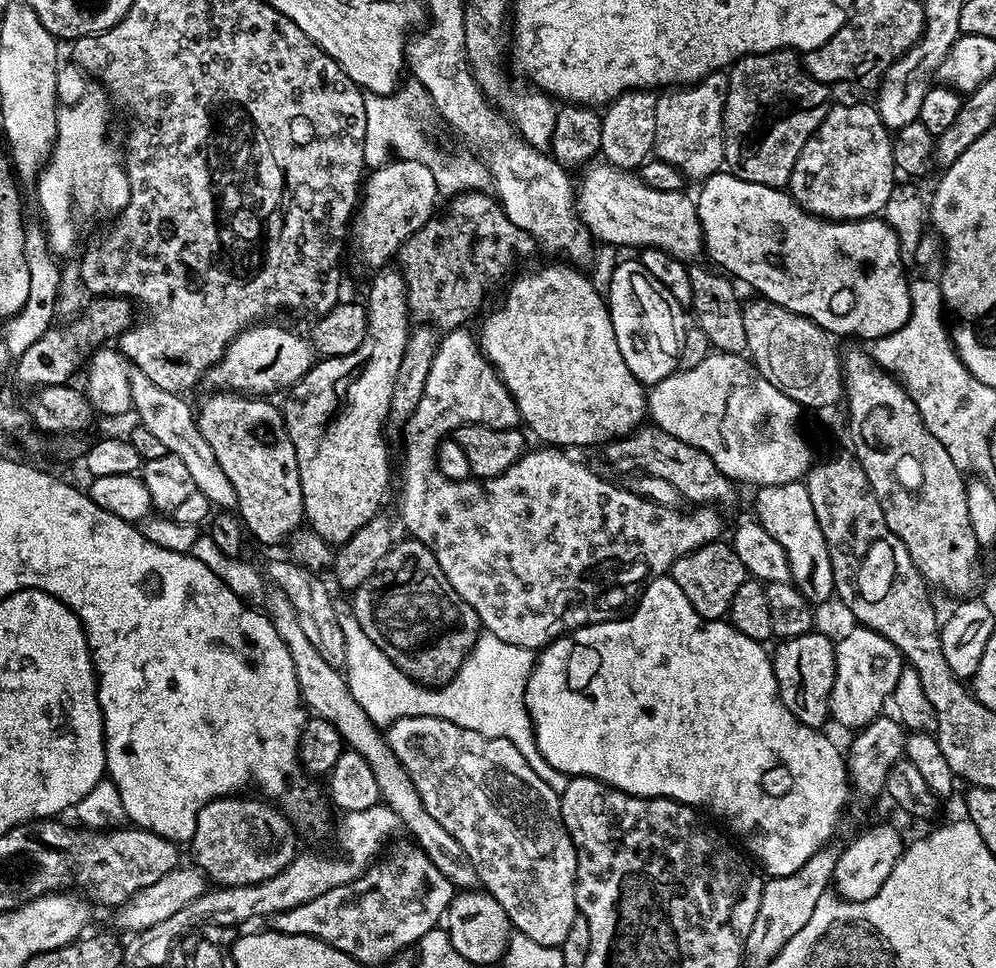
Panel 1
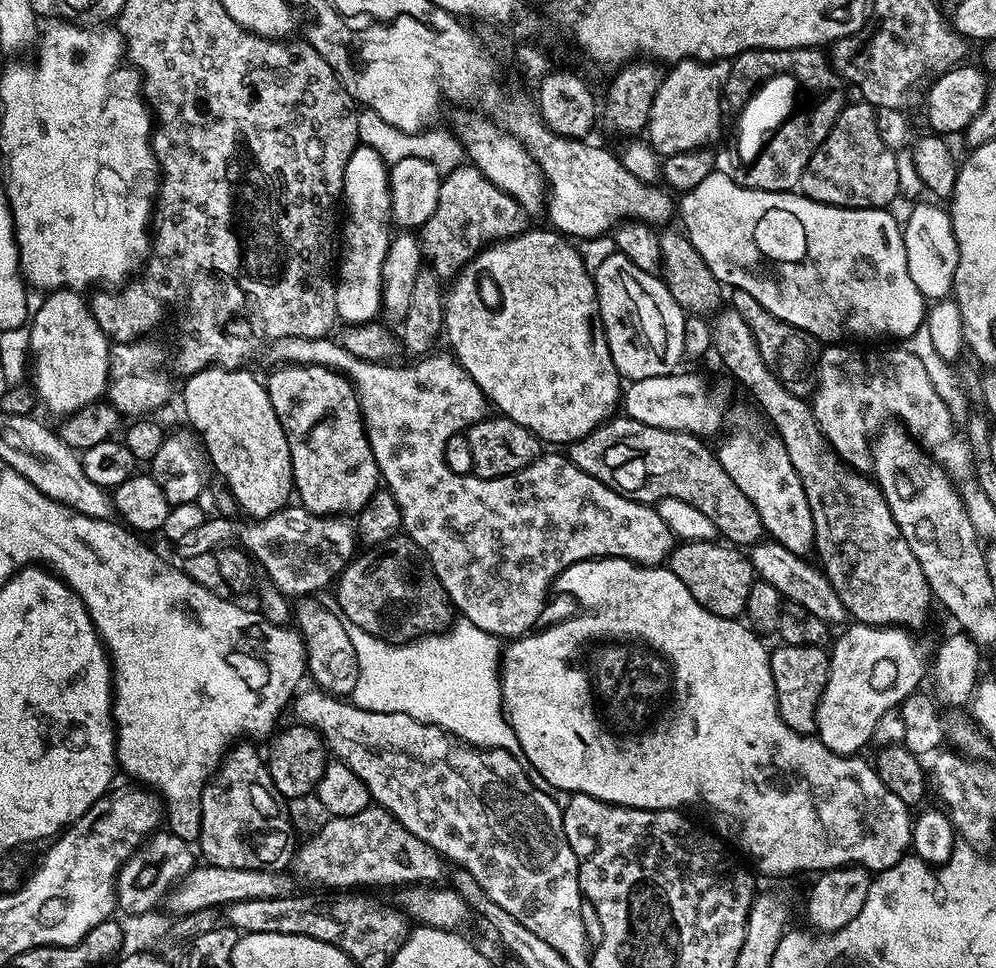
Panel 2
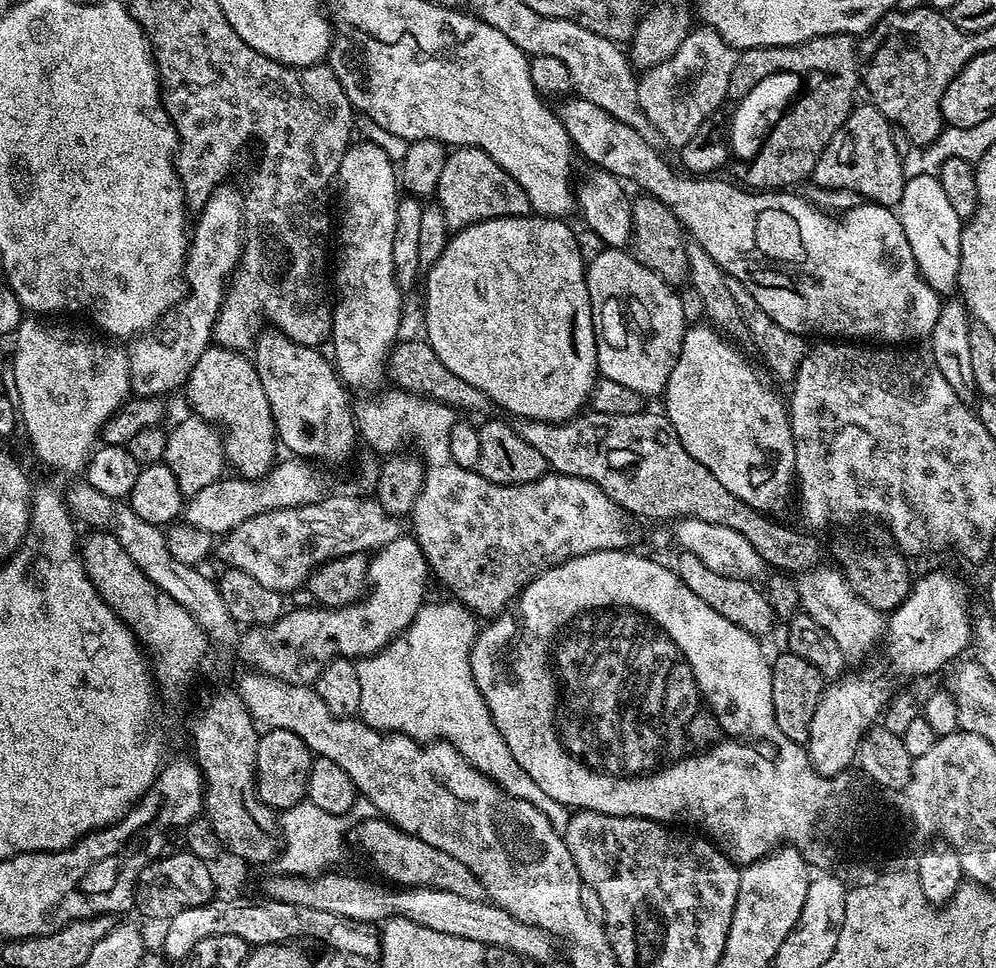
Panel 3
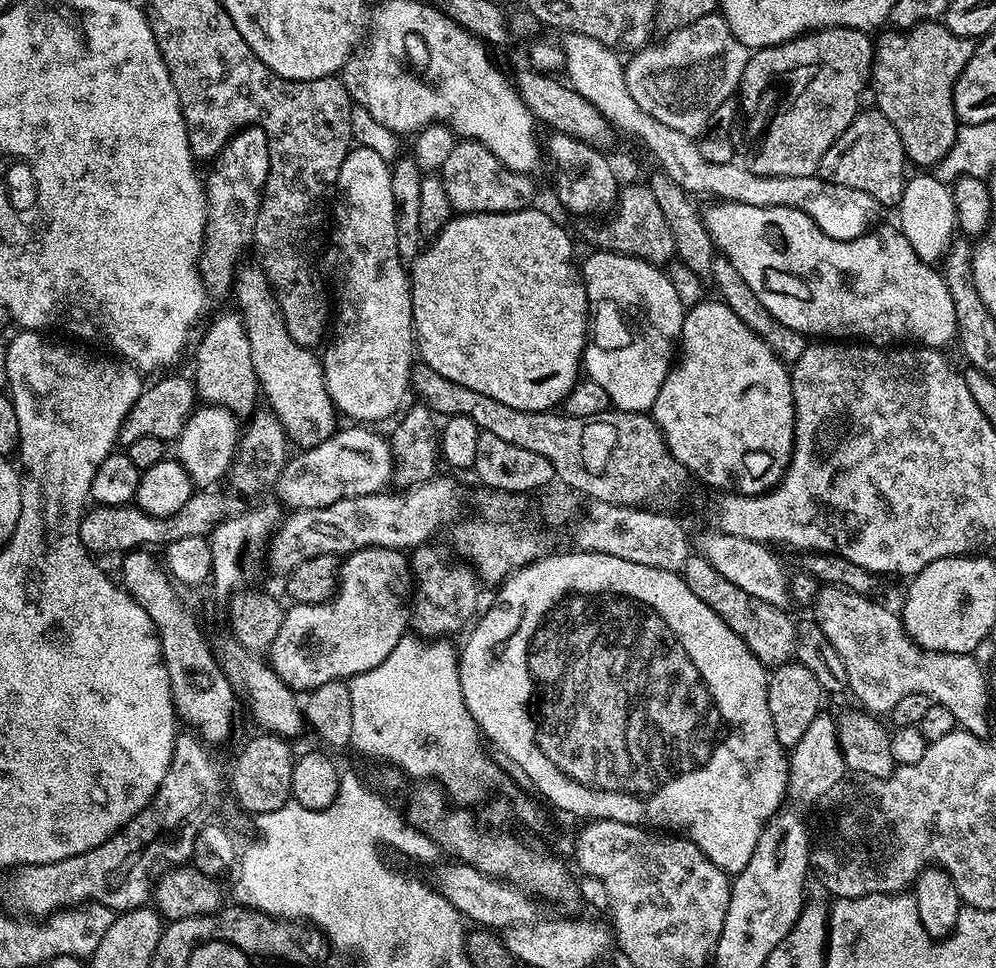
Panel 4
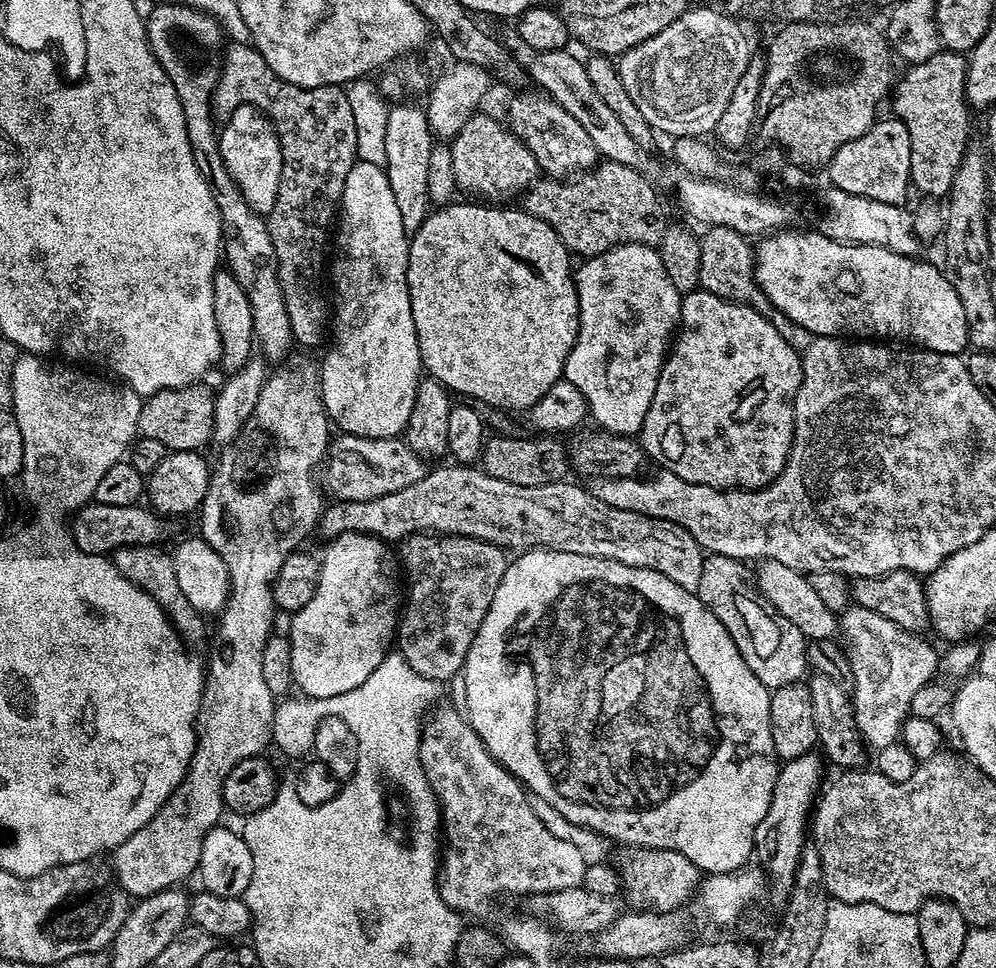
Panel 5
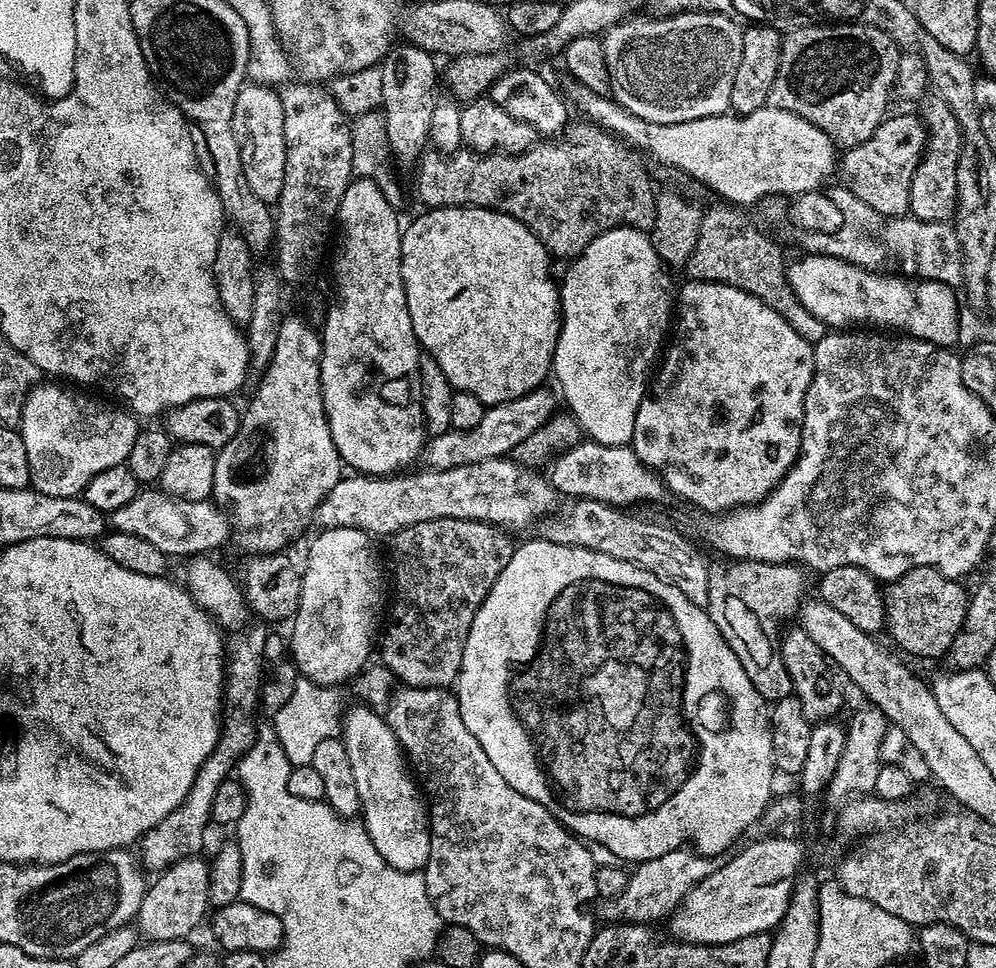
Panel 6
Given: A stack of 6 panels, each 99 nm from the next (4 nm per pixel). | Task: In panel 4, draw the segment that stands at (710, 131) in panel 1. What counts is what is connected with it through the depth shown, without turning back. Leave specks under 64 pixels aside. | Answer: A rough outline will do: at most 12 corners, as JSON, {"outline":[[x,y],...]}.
{"outline":[[709,14],[635,53],[634,102],[699,138],[750,50]]}

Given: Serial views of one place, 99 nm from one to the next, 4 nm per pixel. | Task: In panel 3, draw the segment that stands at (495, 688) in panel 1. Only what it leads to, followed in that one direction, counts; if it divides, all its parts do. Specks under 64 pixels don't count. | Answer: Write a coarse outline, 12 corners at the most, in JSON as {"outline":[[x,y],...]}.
{"outline":[[452,598],[356,664],[372,728],[452,744],[563,834],[572,812],[506,746]]}

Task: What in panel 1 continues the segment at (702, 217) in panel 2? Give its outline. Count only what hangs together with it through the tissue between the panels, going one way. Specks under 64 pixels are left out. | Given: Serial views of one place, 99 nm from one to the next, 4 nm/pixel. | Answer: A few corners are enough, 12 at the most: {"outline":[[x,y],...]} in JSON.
{"outline":[[728,170],[706,256],[836,338],[910,318],[885,219],[821,220]]}

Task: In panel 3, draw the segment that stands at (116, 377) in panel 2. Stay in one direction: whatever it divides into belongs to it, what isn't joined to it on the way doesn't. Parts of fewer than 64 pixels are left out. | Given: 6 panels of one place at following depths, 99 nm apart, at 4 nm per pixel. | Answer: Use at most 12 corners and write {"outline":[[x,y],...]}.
{"outline":[[225,182],[194,220],[190,291],[164,341],[127,345],[128,386],[188,383],[244,249],[244,198]]}

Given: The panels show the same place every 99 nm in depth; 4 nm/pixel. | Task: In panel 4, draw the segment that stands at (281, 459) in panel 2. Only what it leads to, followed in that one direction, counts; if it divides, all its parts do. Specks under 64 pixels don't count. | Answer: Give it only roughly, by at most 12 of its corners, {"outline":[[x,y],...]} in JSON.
{"outline":[[222,313],[196,348],[194,383],[205,405],[248,418],[260,382],[250,338]]}

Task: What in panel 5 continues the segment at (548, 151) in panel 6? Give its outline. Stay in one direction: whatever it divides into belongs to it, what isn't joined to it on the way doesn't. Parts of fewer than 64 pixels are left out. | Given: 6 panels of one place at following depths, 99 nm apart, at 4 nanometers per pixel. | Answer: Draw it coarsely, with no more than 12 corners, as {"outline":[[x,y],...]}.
{"outline":[[638,170],[540,178],[523,211],[569,253],[656,248],[670,223]]}

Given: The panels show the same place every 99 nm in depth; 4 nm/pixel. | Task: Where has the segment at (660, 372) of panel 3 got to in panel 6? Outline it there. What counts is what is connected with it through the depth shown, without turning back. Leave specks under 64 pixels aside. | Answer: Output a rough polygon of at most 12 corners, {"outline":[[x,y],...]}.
{"outline":[[612,228],[558,288],[552,359],[587,439],[631,445],[674,320],[651,235]]}

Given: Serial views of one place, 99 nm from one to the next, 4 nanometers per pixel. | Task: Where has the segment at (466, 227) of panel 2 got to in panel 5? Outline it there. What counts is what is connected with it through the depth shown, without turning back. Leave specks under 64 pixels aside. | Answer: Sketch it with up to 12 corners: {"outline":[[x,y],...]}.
{"outline":[[471,116],[450,144],[457,189],[515,201],[541,175],[501,121]]}

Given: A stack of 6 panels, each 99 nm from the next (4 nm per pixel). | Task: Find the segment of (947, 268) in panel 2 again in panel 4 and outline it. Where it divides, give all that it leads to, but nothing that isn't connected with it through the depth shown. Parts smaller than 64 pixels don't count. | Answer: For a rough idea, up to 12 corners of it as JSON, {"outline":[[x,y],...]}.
{"outline":[[905,181],[898,227],[924,263],[939,263],[958,226],[951,187]]}

